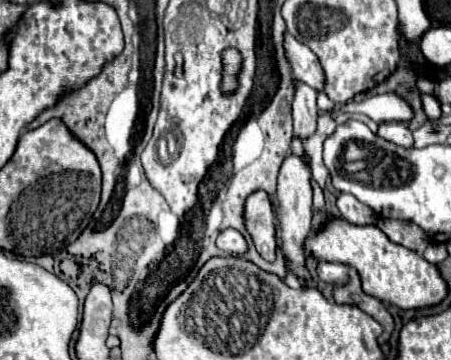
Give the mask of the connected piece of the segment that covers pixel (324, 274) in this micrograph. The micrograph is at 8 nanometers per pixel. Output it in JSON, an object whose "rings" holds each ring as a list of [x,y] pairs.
{"rings":[[[321,261],[321,263],[317,265],[317,275],[319,275],[319,279],[325,281],[325,283],[333,283],[333,285],[347,283],[347,265]]]}

